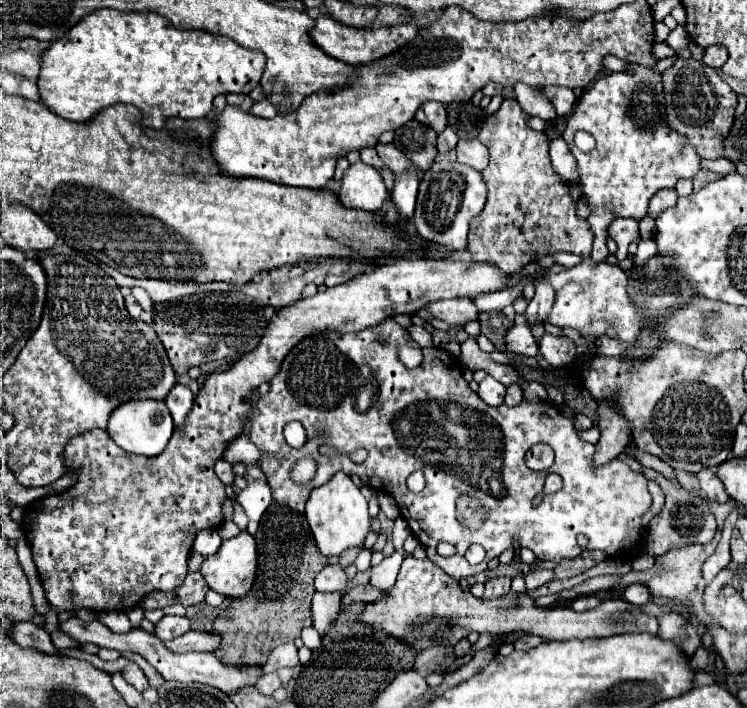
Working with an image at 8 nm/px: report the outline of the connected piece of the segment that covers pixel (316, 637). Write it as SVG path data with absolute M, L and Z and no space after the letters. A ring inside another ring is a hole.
M305 627L303 633L301 633L301 639L309 649L317 649L317 645L321 643L321 635L317 633L315 627Z

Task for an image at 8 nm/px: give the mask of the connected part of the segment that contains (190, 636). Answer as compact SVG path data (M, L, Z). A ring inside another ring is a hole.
M187 631L185 635L165 641L171 651L217 651L221 645L221 635L217 633L199 633Z

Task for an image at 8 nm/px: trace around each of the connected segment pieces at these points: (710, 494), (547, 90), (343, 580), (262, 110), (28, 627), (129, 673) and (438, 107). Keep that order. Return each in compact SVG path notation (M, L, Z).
M713 467L701 469L697 473L697 479L699 479L699 485L701 485L701 493L705 493L709 501L717 501L717 503L729 501L729 495L725 493L725 489L723 489L719 477L715 475L715 469Z
M547 85L547 87L541 87L541 93L553 103L555 111L563 117L563 115L569 115L573 111L573 105L575 105L575 93L567 87L557 87L557 85Z
M327 565L317 577L315 577L315 587L317 591L343 591L347 585L347 573L341 565Z
M261 99L261 101L253 103L251 113L257 115L257 117L267 117L267 119L269 119L269 117L275 117L275 115L277 115L277 109L275 109L267 99Z
M13 623L11 639L21 647L33 647L47 655L55 655L55 645L51 643L49 633L33 623Z
M127 663L123 669L123 677L127 679L127 683L131 683L137 691L145 691L149 687L145 673L135 665L135 663Z
M429 101L429 103L423 103L417 113L415 113L415 119L419 123L425 123L429 125L431 129L435 129L437 133L441 133L445 127L447 127L447 113L445 113L445 107L437 101Z

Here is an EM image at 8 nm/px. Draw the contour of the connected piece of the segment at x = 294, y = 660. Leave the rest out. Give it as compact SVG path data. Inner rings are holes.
M283 643L277 649L273 649L273 653L269 655L269 661L263 667L263 671L271 673L271 671L277 671L279 667L295 667L295 665L299 665L295 643Z

